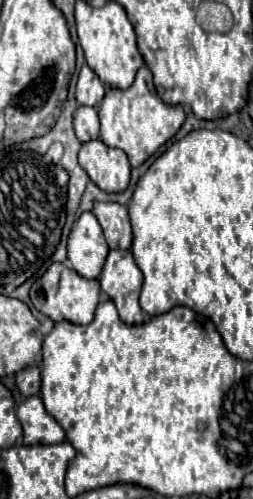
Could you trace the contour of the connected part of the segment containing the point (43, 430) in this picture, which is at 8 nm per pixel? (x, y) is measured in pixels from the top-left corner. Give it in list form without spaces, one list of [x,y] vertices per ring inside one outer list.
[[[28,397],[16,411],[24,431],[24,445],[52,445],[66,439],[64,429],[46,413],[40,397]]]

